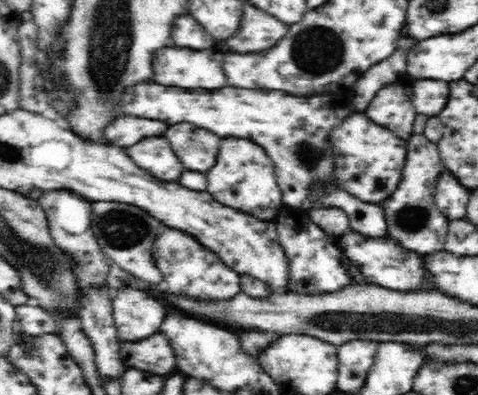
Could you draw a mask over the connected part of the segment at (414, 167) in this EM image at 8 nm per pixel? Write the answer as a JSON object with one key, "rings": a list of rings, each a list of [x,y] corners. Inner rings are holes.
{"rings":[[[413,135],[406,145],[409,147],[409,159],[405,157],[405,169],[401,171],[401,179],[395,191],[381,203],[381,207],[388,224],[387,237],[402,248],[427,255],[443,250],[448,238],[449,219],[437,208],[433,193],[437,179],[445,167],[437,145],[427,141],[423,135]]]}

